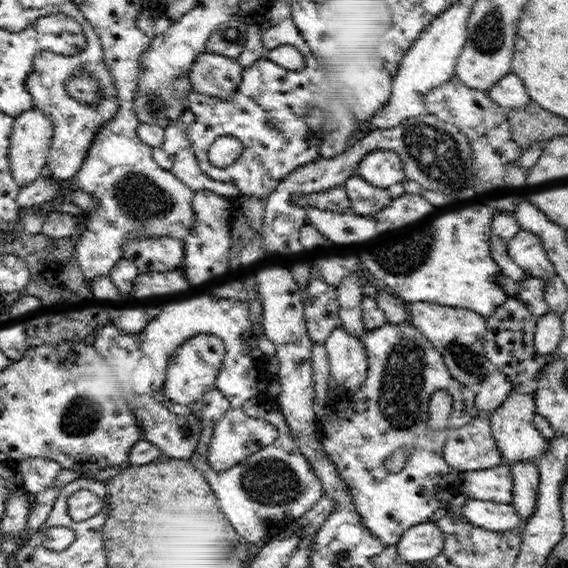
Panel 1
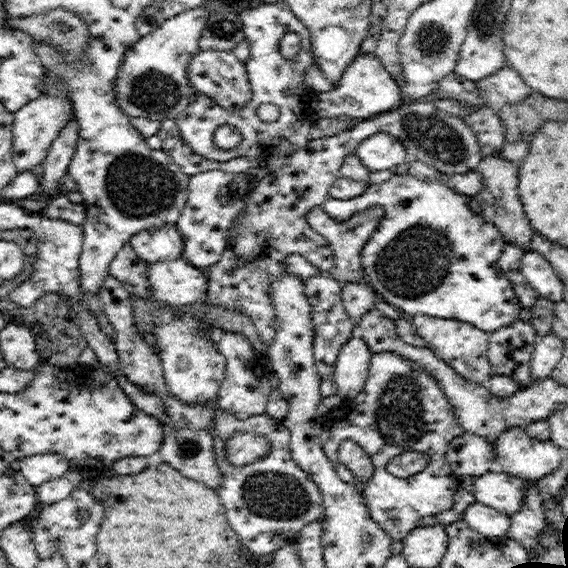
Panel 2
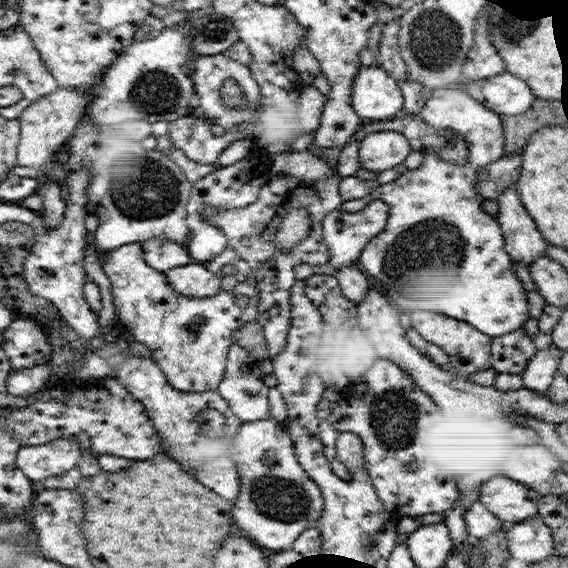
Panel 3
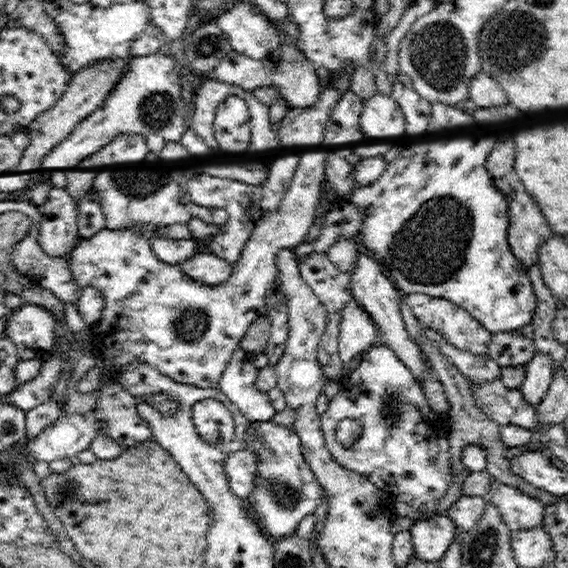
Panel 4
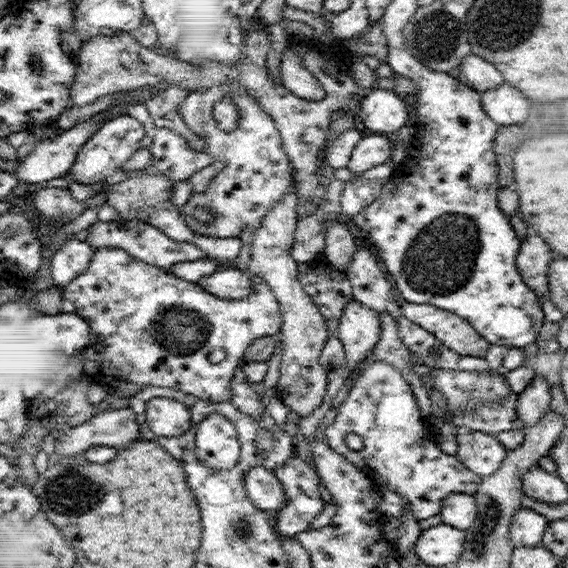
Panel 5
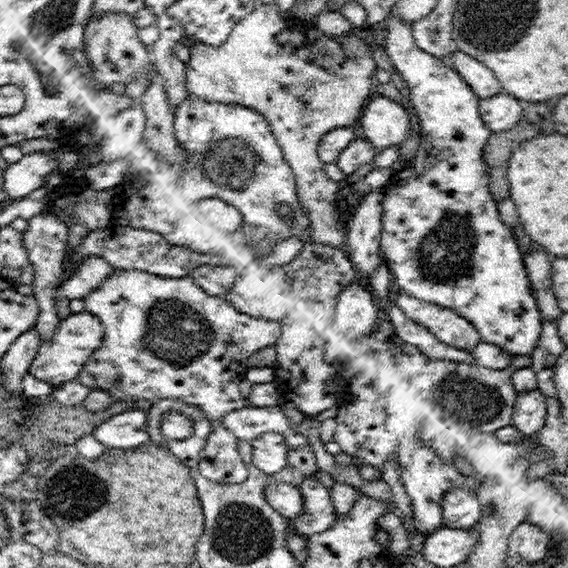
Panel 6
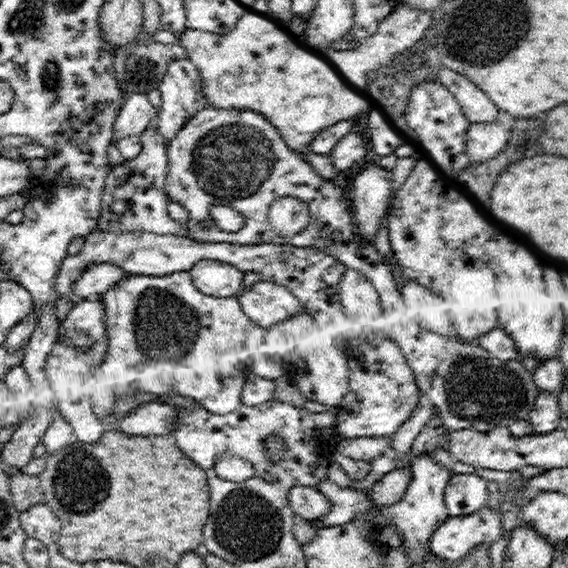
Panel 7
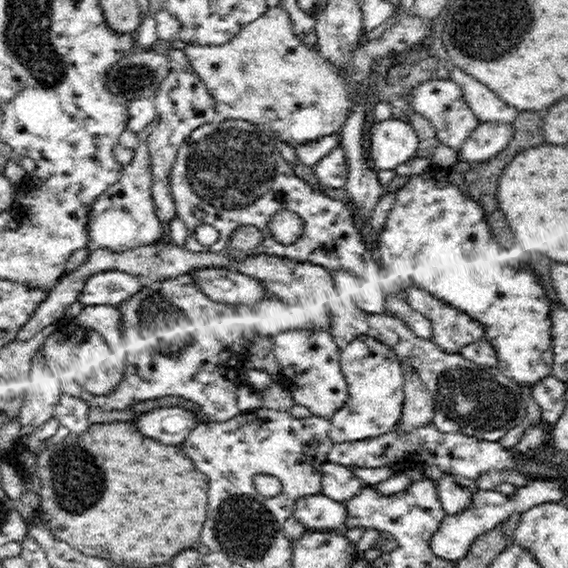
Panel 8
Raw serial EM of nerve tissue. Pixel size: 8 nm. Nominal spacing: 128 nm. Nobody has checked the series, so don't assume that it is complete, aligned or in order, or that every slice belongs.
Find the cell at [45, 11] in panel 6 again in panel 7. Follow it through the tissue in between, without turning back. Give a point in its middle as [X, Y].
[42, 29]

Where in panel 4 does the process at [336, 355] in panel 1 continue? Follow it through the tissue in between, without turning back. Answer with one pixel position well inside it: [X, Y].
[357, 333]

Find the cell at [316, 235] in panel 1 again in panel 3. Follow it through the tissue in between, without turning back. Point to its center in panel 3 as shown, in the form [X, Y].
[347, 234]

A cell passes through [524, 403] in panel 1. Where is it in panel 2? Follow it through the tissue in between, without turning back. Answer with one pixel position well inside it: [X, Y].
[523, 457]

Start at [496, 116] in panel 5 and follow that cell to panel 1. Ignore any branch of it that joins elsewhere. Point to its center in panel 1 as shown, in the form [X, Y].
[510, 93]

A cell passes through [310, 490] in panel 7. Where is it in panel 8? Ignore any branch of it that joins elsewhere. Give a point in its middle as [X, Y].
[320, 512]

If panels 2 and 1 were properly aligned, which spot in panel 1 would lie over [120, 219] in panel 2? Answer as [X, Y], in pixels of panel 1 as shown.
[123, 233]

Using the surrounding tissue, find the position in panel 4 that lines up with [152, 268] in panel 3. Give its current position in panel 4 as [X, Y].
[150, 254]

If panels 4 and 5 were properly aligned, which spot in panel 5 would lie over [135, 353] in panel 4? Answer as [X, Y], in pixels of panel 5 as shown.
[136, 361]

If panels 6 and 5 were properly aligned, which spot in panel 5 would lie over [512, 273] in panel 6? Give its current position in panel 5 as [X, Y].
[515, 276]

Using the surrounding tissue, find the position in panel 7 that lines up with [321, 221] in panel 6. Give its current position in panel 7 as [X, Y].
[323, 217]

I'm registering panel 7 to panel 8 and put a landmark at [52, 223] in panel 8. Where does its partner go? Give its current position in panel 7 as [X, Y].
[53, 216]

